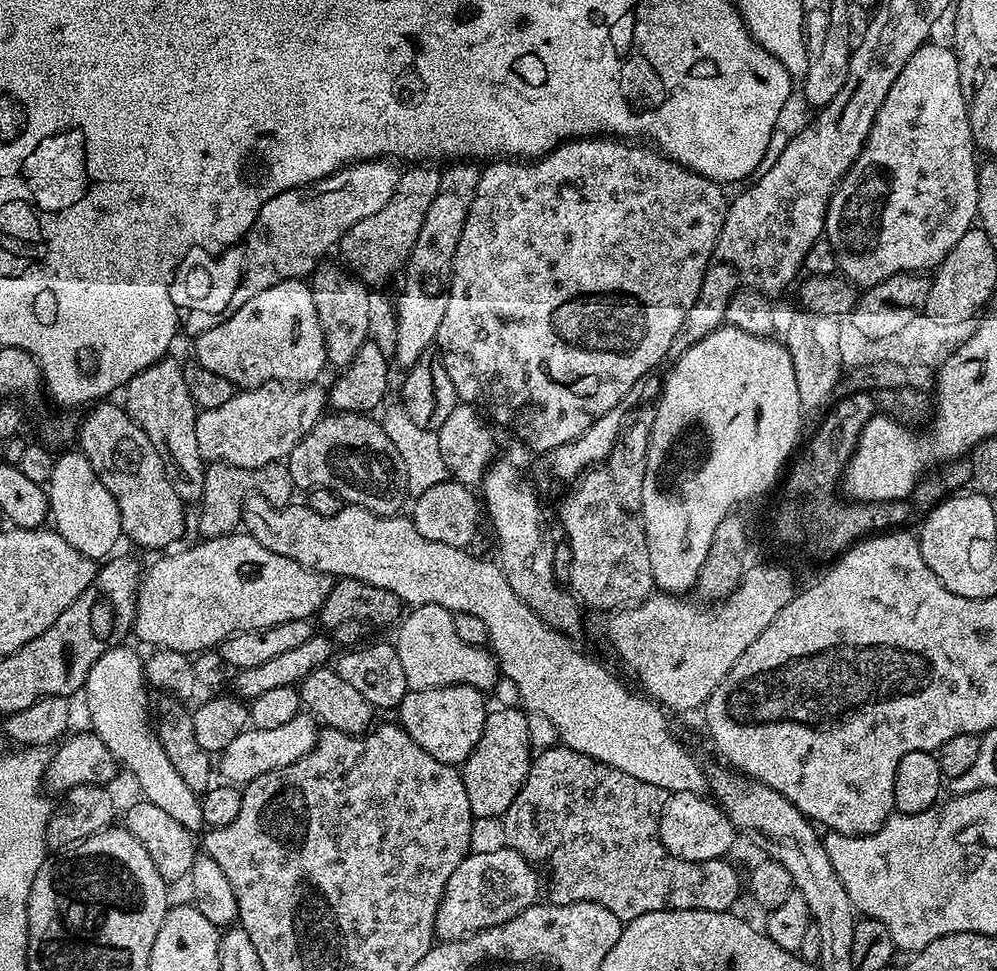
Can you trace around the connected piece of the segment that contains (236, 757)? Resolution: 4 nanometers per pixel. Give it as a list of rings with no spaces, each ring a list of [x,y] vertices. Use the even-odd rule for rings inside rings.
[[[308,714],[290,718],[290,722],[276,727],[275,730],[249,727],[242,734],[238,734],[238,738],[234,738],[234,742],[230,742],[230,746],[226,746],[224,752],[219,753],[219,779],[237,786],[246,786],[254,778],[262,778],[262,774],[290,766],[306,754],[310,754],[310,750],[316,744],[317,735],[317,721]]]

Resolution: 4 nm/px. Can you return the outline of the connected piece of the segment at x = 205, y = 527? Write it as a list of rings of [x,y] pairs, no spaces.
[[[212,462],[204,470],[204,498],[200,508],[200,536],[211,538],[229,535],[241,527],[240,505],[248,496],[266,498],[276,508],[293,503],[297,487],[290,478],[287,463],[277,462],[261,468],[234,468],[231,464]]]

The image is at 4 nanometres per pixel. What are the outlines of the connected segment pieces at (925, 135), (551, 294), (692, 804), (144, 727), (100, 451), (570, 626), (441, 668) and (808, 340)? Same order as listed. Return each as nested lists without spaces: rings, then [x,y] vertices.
[[[935,42],[923,44],[912,55],[910,62],[906,62],[906,66],[902,66],[902,74],[898,74],[898,78],[894,78],[894,86],[890,86],[890,94],[886,94],[886,102],[882,102],[882,110],[878,110],[878,114],[874,118],[874,126],[870,130],[862,154],[858,154],[854,166],[850,166],[848,173],[840,179],[836,193],[833,194],[832,200],[828,204],[828,213],[824,216],[824,236],[836,252],[836,262],[843,278],[861,289],[872,288],[878,282],[896,276],[900,272],[924,274],[929,270],[935,270],[944,261],[946,254],[950,254],[950,250],[954,250],[954,245],[961,240],[962,234],[969,232],[977,223],[978,182],[980,181],[978,159],[976,160],[978,149],[972,139],[968,103],[964,101],[962,82],[958,78],[956,53],[947,43],[945,44],[935,44]]]
[[[594,136],[582,140],[565,140],[564,143],[547,152],[546,155],[533,159],[531,162],[521,162],[516,158],[496,158],[488,166],[488,169],[485,167],[481,171],[480,181],[474,194],[474,206],[470,206],[470,214],[466,218],[462,238],[458,238],[458,250],[452,259],[452,275],[448,286],[446,314],[442,314],[442,326],[438,326],[435,347],[438,349],[438,355],[444,359],[446,374],[450,374],[450,382],[454,382],[454,390],[463,403],[473,406],[485,404],[488,408],[496,408],[497,414],[500,415],[502,427],[509,428],[522,443],[529,444],[534,451],[547,454],[553,452],[558,446],[578,438],[595,420],[602,418],[602,414],[606,414],[611,408],[620,407],[620,403],[624,401],[624,395],[630,390],[630,386],[634,386],[634,382],[638,382],[643,376],[656,370],[656,367],[663,362],[664,355],[668,351],[670,353],[673,351],[676,335],[679,334],[681,326],[684,325],[684,319],[690,310],[690,306],[694,306],[694,302],[698,298],[698,290],[702,290],[702,278],[706,274],[716,239],[724,225],[729,201],[726,196],[724,200],[725,189],[715,180],[708,180],[702,174],[691,172],[689,168],[684,168],[678,162],[669,160],[667,156],[657,152],[655,147],[645,146],[640,142],[629,142],[623,138]]]
[[[674,792],[660,815],[660,841],[670,854],[690,862],[706,862],[727,857],[738,830],[719,804],[698,792]]]
[[[129,646],[111,648],[91,667],[84,684],[86,706],[90,714],[91,729],[102,738],[107,749],[116,760],[134,774],[142,790],[141,795],[166,811],[182,826],[193,832],[203,827],[199,795],[190,790],[185,779],[179,777],[178,770],[170,763],[160,742],[150,730],[148,718],[148,687],[144,678],[143,657],[138,656]]]
[[[100,402],[95,406],[87,409],[88,417],[81,422],[80,428],[78,424],[78,436],[80,432],[80,444],[78,444],[79,451],[83,452],[84,457],[90,462],[90,466],[94,466],[94,474],[98,474],[98,478],[102,482],[102,486],[106,486],[106,490],[110,490],[110,494],[115,498],[116,505],[118,506],[118,514],[120,515],[120,530],[125,537],[128,536],[140,548],[164,548],[160,550],[168,550],[173,547],[172,543],[179,538],[184,532],[184,508],[186,508],[185,501],[178,498],[178,494],[174,490],[174,486],[170,482],[170,478],[164,469],[162,458],[158,458],[158,450],[154,450],[154,445],[150,443],[150,438],[146,438],[144,431],[135,424],[128,417],[127,411],[119,403],[108,404],[109,402]]]
[[[497,459],[484,473],[482,504],[486,514],[492,518],[496,538],[500,542],[498,563],[504,569],[510,590],[518,594],[530,611],[536,613],[544,623],[569,638],[580,632],[579,599],[567,587],[560,588],[556,581],[556,544],[548,540],[544,524],[540,521],[540,504],[532,488],[520,477],[520,472],[508,460]]]
[[[417,604],[409,612],[412,613],[409,616],[407,613],[395,629],[394,643],[411,691],[455,684],[469,684],[481,690],[495,689],[502,676],[495,655],[487,647],[467,644],[458,638],[458,630],[454,630],[453,613],[433,604]]]
[[[807,310],[798,311],[796,317],[788,324],[788,333],[782,336],[782,343],[788,349],[790,362],[794,362],[794,378],[798,382],[798,398],[801,409],[820,408],[828,399],[833,399],[835,386],[842,377],[840,363],[844,356],[840,353],[840,324],[841,321],[835,316],[823,316],[820,313],[809,312]]]

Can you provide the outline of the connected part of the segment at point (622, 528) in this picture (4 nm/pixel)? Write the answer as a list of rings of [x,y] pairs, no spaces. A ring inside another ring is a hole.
[[[589,471],[575,481],[573,488],[576,489],[560,504],[560,524],[572,551],[567,581],[571,591],[587,607],[589,604],[601,608],[604,614],[639,604],[653,595],[650,550],[646,546],[643,523],[622,506],[607,471]]]

